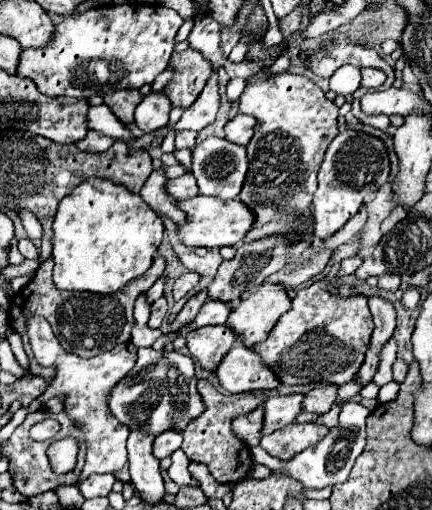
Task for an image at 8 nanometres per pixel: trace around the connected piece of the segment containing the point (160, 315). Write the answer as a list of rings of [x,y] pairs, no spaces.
[[[161,296],[159,300],[153,302],[153,310],[151,310],[151,318],[149,318],[149,328],[159,328],[163,318],[165,318],[165,312],[167,312],[167,298]]]

